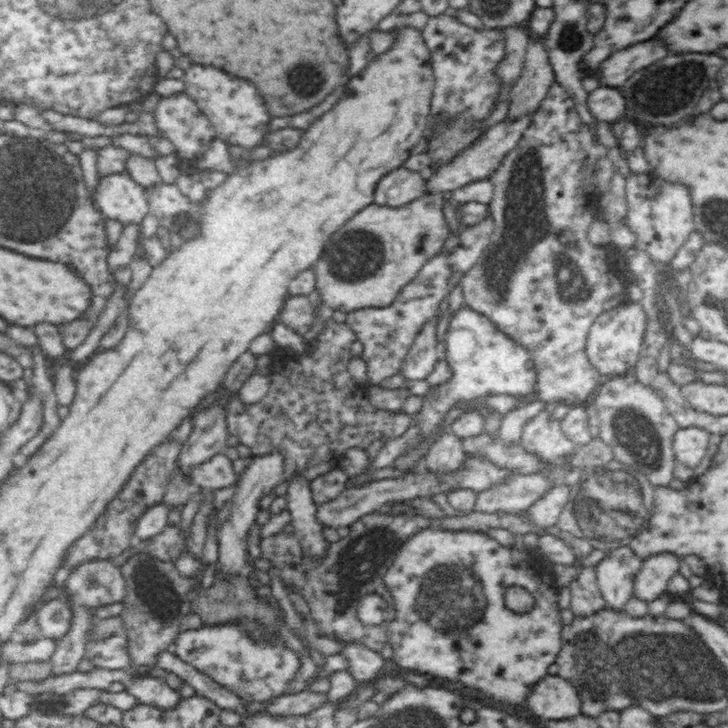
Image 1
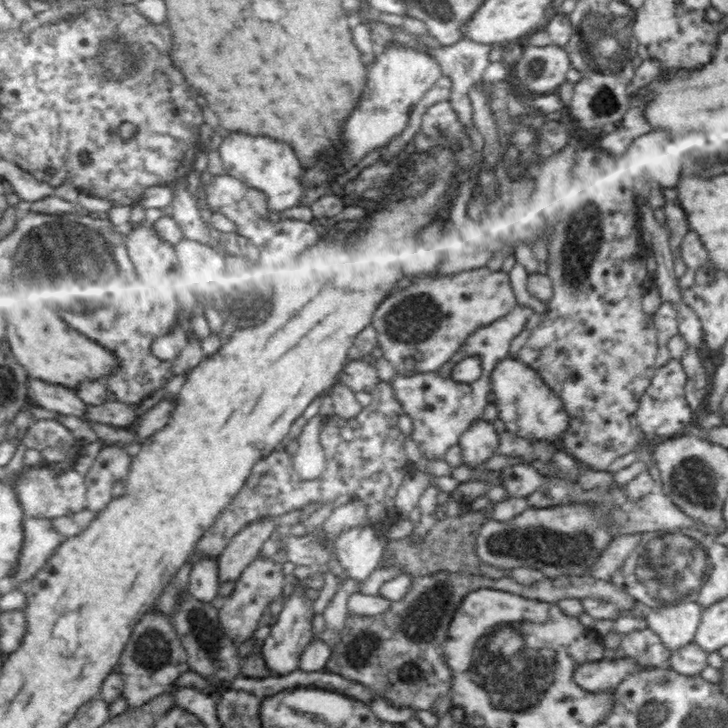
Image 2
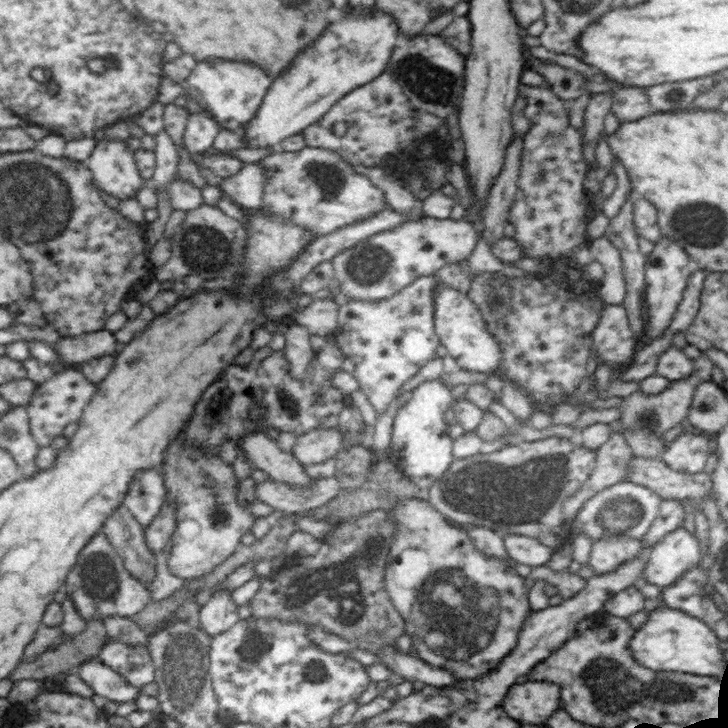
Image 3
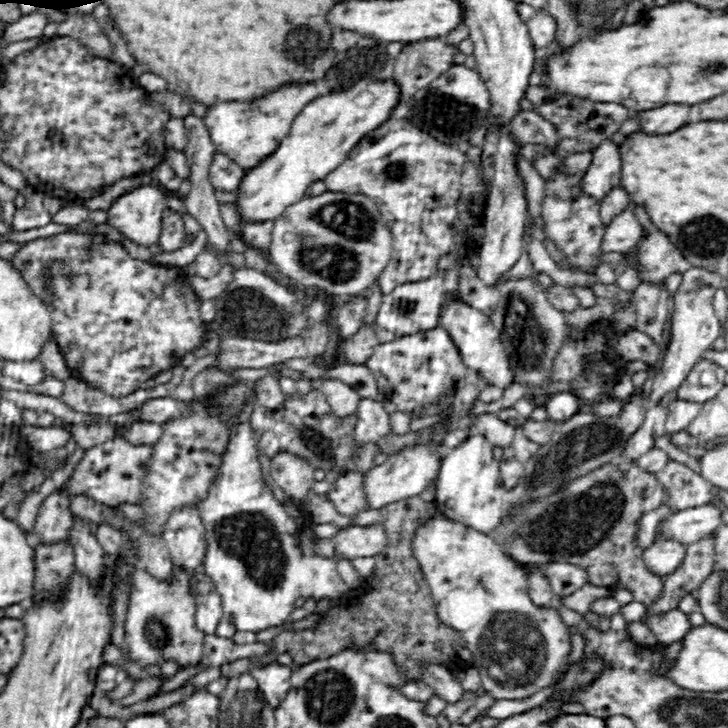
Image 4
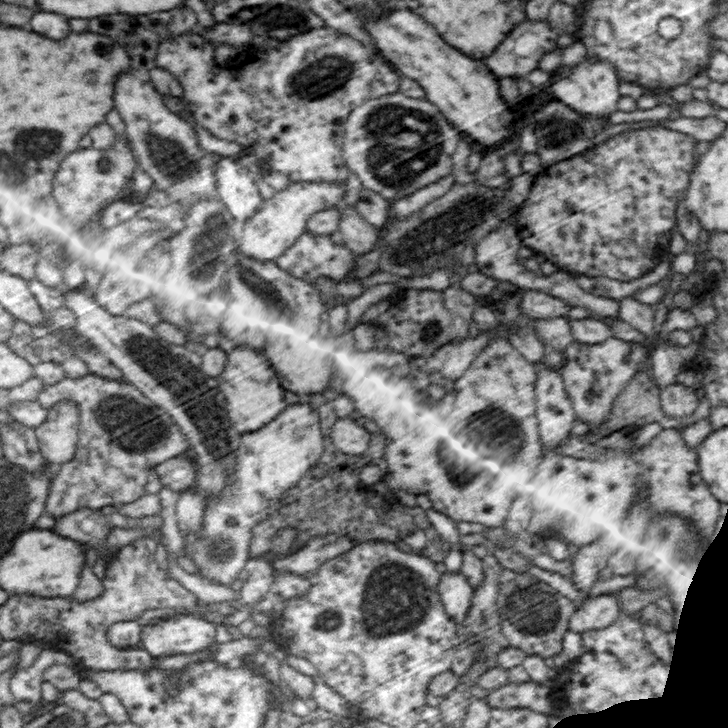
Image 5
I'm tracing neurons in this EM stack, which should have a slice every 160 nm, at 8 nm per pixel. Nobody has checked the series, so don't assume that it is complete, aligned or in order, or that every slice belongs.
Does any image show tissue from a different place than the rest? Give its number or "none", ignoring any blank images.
none

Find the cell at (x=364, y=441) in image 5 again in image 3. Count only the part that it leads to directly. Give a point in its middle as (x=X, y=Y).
(x=279, y=495)

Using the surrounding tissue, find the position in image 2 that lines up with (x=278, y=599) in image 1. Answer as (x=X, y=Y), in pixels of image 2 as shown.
(x=340, y=675)

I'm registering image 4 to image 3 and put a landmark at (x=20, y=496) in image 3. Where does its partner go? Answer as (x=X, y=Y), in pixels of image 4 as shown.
(x=72, y=572)

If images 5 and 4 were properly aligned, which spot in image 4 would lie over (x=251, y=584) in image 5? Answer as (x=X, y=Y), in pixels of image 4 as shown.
(x=478, y=677)

